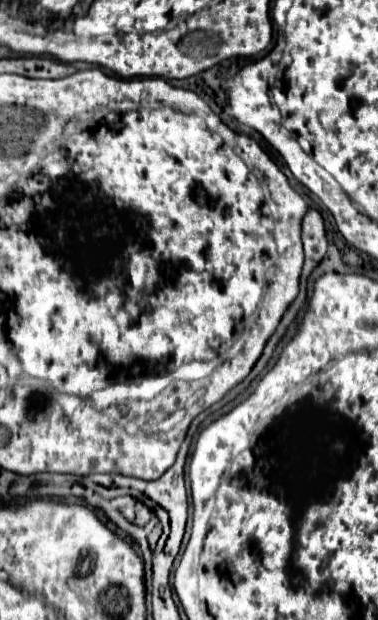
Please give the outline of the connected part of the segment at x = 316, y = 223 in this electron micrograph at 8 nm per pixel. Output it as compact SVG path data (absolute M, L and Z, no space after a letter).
M309 208L307 214L303 216L301 238L303 238L303 248L305 248L305 264L303 264L301 276L307 278L311 274L311 270L323 260L323 256L327 252L327 236L325 236L323 218L313 208Z

